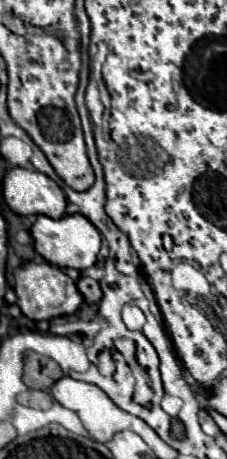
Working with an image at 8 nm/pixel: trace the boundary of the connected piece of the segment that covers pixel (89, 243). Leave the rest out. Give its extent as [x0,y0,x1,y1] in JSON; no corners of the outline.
[31,213,101,271]

